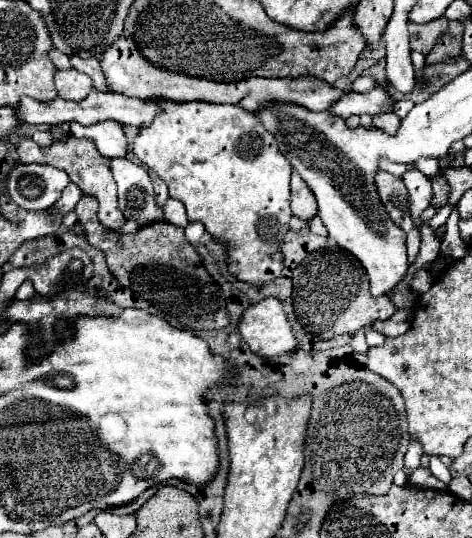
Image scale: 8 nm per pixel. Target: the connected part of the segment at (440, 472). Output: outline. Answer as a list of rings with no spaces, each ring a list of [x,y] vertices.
[[[430,456],[430,472],[436,476],[436,478],[440,478],[442,482],[450,482],[450,470],[440,462],[440,458],[438,456]]]

